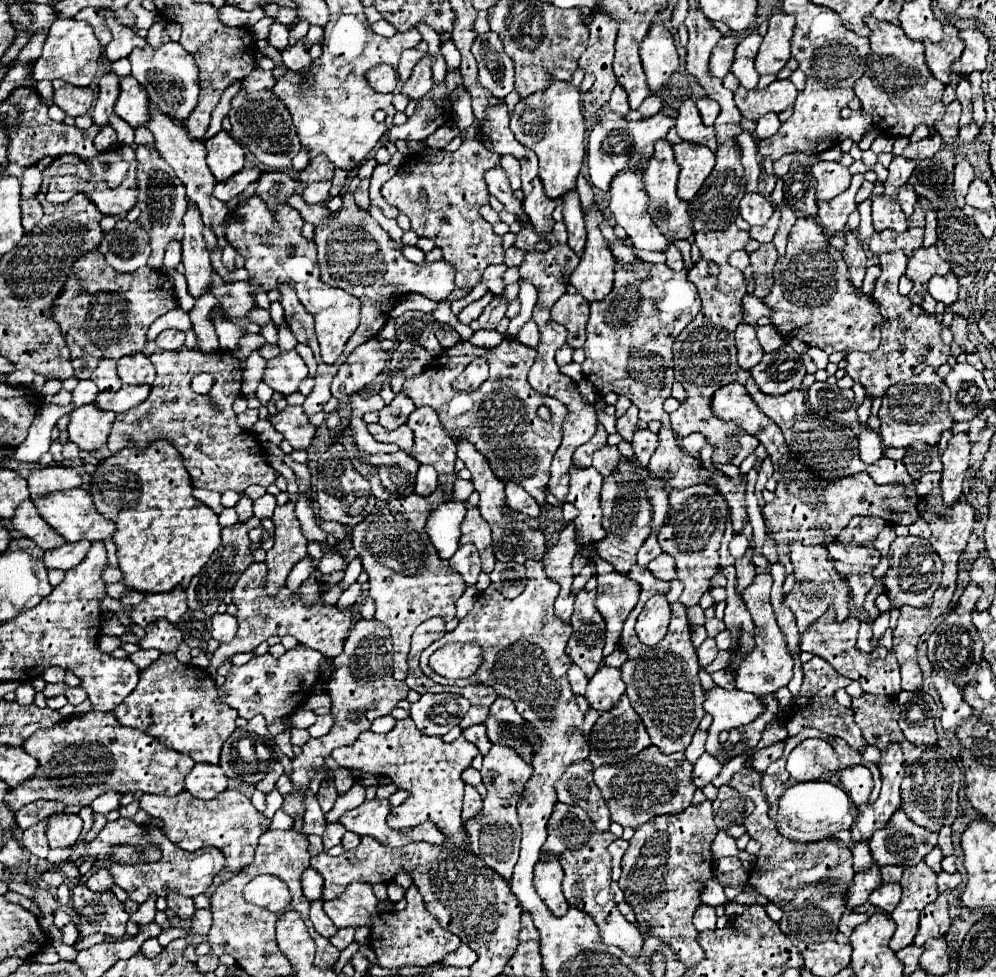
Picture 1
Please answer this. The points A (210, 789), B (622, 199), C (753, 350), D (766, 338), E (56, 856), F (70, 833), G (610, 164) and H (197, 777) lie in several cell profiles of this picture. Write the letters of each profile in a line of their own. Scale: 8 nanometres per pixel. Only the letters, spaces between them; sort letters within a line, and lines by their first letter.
A H
B
C
D
E
F
G

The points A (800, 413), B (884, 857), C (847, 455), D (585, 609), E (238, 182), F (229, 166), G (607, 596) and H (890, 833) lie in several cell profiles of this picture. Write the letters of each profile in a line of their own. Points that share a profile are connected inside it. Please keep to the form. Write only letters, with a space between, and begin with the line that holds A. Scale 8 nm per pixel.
A C
B H
D
E
F
G

